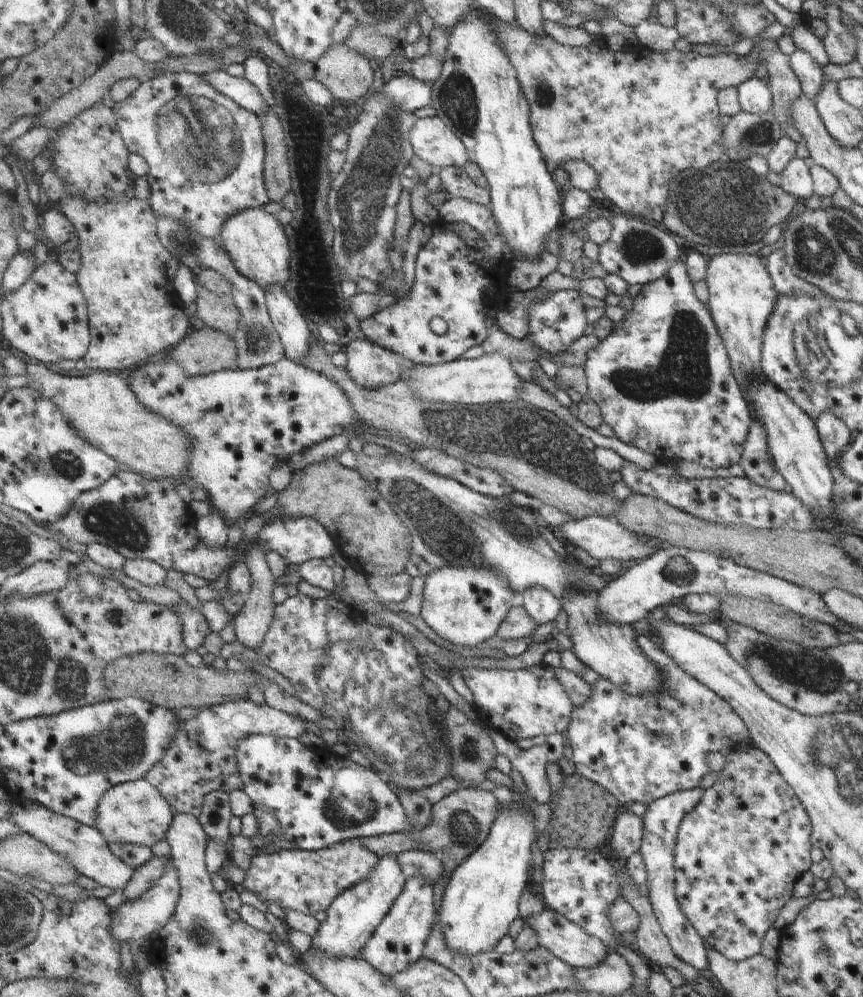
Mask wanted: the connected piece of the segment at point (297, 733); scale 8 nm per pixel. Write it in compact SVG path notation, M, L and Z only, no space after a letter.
M231 699L225 704L200 708L191 720L181 722L177 742L165 758L149 770L147 782L160 790L172 806L174 816L187 813L199 819L208 794L223 791L245 790L244 778L237 766L237 742L255 734L301 738L311 731L311 725L298 715L271 708L269 704L255 704L251 700Z

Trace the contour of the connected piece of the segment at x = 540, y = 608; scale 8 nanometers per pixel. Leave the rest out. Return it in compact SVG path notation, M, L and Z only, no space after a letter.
M533 586L529 590L523 590L519 600L521 606L531 614L531 618L539 622L539 626L553 622L563 610L562 602L543 586Z

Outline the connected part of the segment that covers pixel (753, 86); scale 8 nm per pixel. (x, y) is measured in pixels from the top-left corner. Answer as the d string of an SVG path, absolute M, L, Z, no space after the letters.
M756 76L735 87L740 110L749 114L770 112L772 98L767 82Z

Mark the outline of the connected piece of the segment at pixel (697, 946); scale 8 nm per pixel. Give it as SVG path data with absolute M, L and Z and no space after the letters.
M697 787L676 792L675 794L665 796L665 798L651 802L644 816L644 844L640 850L645 864L648 866L648 882L646 884L649 890L648 897L650 898L659 924L665 936L669 938L675 954L687 964L697 968L698 971L707 968L707 962L712 957L712 953L704 948L704 942L697 934L697 928L689 922L687 916L685 916L685 912L681 910L681 904L679 904L679 900L677 900L675 888L674 864L681 823L690 812L693 812L693 810L697 808L697 801L699 797L703 796L704 790Z

